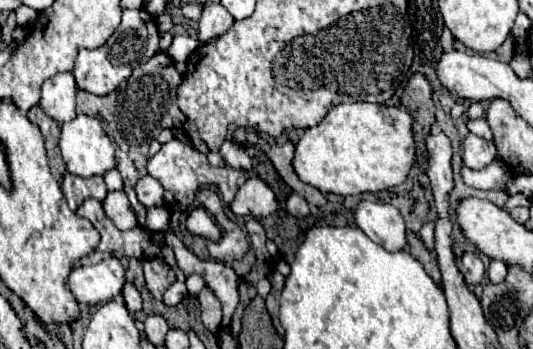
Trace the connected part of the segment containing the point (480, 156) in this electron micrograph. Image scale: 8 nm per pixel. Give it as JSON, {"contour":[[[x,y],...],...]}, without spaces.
{"contour":[[[467,134],[467,138],[463,140],[463,164],[471,170],[481,170],[485,166],[489,166],[493,160],[497,158],[497,150],[495,144],[479,138],[475,134]]]}

